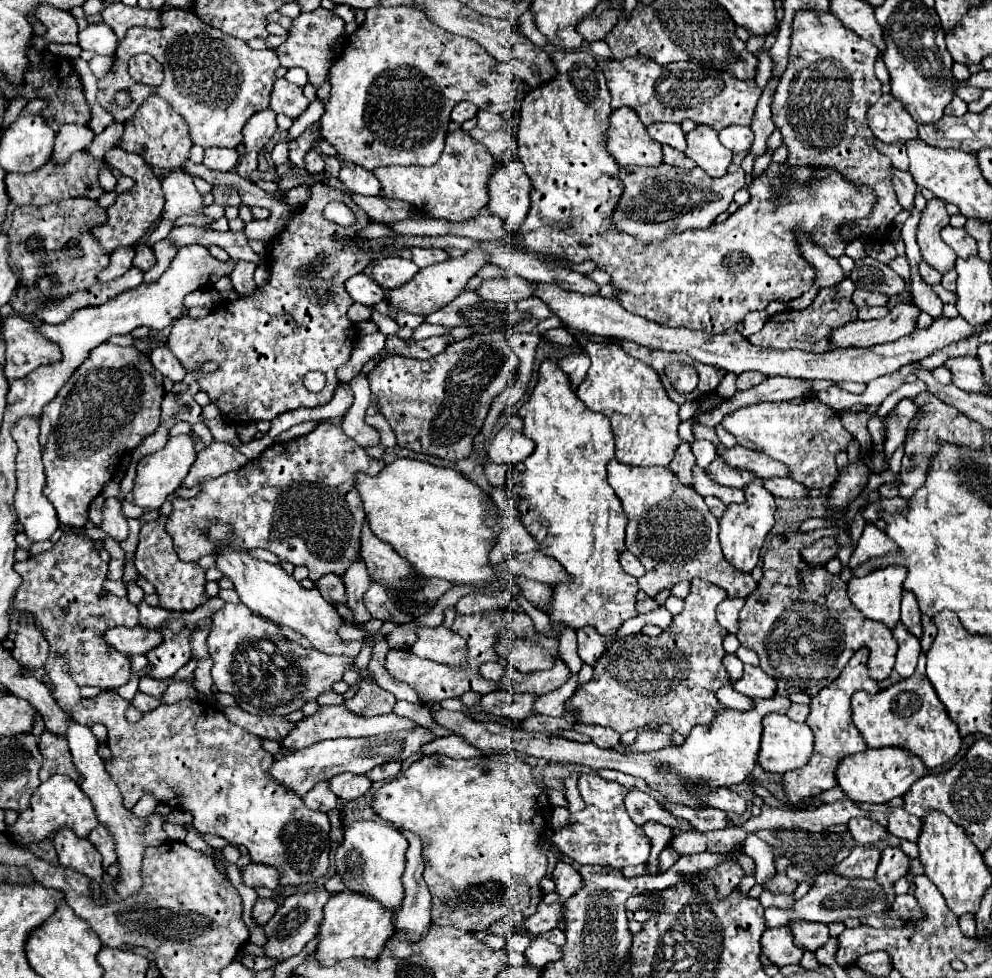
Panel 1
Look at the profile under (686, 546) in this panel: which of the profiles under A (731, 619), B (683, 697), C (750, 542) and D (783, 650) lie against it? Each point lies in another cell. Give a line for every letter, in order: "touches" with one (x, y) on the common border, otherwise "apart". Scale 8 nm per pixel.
A: touches (735, 597)
B: touches (712, 583)
C: touches (723, 553)
D: touches (752, 592)

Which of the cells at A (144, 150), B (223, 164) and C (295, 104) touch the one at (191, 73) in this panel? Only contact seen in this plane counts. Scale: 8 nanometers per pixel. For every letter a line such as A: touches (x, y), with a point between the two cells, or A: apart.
A: touches (170, 107)
B: touches (221, 147)
C: touches (270, 92)

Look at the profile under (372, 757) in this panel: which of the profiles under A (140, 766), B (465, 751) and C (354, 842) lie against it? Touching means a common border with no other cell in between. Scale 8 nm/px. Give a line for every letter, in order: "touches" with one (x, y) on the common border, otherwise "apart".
A: touches (280, 782)
B: touches (427, 743)
C: apart

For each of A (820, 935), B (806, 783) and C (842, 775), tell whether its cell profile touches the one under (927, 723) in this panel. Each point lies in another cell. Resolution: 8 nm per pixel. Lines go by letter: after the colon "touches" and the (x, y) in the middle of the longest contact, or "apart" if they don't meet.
A: apart
B: touches (851, 713)
C: touches (905, 750)

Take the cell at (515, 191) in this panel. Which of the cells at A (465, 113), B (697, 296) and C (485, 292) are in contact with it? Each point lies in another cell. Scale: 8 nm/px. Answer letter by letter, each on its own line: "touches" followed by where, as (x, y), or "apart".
A: apart
B: touches (530, 192)
C: apart

